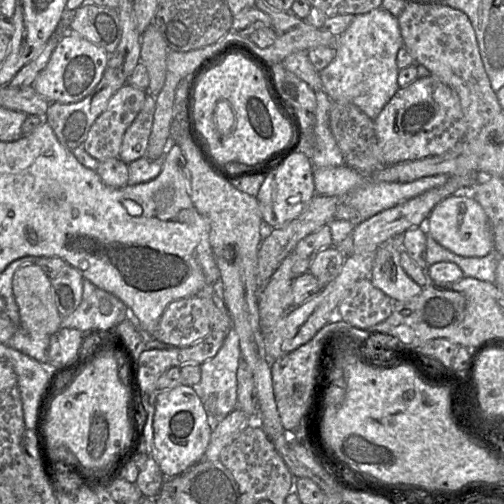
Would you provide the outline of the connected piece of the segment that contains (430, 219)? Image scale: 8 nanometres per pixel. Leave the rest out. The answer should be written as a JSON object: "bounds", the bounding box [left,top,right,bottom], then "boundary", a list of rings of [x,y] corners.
{"bounds":[425,193,494,257],"boundary":[[[468,193],[451,195],[439,202],[426,219],[425,233],[444,248],[463,257],[484,257],[494,250],[489,219],[481,205]]]}

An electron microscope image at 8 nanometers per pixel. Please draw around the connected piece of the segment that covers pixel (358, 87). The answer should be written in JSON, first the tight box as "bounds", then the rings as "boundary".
{"bounds":[319,7,403,121],"boundary":[[[382,7],[354,16],[346,31],[337,37],[336,56],[319,72],[322,89],[332,102],[355,105],[373,121],[400,88],[396,57],[403,46],[397,17]]]}

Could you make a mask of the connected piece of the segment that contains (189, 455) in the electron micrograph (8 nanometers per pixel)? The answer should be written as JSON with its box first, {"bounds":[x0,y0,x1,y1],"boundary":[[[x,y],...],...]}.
{"bounds":[153,384,212,478],"boundary":[[[182,384],[158,393],[153,431],[157,460],[165,478],[179,476],[203,460],[212,430],[203,403],[192,386]]]}

